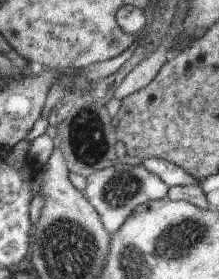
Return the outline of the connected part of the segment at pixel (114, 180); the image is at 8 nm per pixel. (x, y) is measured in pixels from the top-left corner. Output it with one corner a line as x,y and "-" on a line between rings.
116,163
88,176
82,189
83,196
96,210
101,224
109,233
115,232
136,206
163,199
167,191
168,186
143,166
131,167

